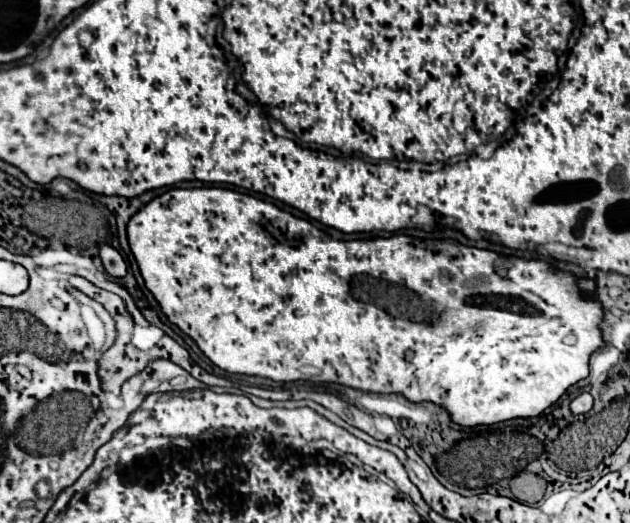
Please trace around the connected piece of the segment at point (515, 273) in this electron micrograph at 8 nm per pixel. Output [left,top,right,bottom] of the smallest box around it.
[128,187,604,427]

